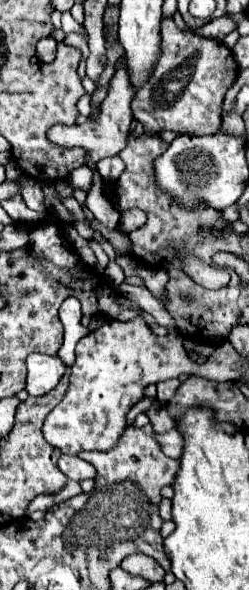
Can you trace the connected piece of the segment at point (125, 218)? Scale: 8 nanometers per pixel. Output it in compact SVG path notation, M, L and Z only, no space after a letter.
M140 209L120 211L120 225L126 233L130 233L132 229L138 229L142 223L146 223L146 213L142 213Z

